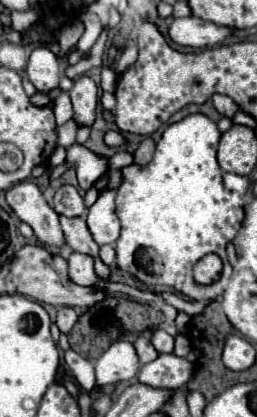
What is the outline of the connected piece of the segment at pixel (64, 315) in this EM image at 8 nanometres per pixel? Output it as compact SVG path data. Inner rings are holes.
M61 307L57 311L57 327L59 327L59 331L61 333L69 333L77 319L79 319L79 315L75 313L73 307Z

